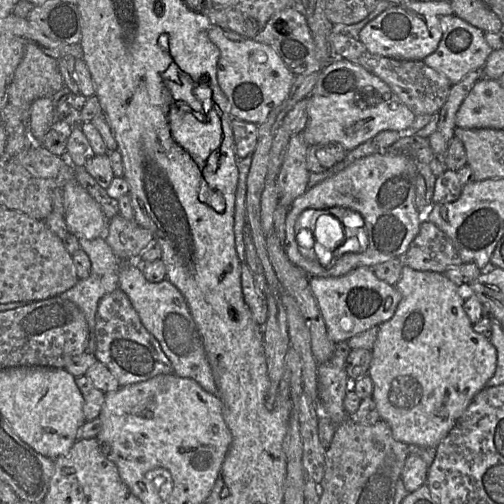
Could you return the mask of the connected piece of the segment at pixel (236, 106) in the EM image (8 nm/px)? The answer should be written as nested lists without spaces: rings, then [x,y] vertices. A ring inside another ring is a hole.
[[[215,24],[209,27],[208,36],[220,49],[217,80],[229,100],[231,118],[262,124],[270,112],[287,97],[296,75],[268,44]]]

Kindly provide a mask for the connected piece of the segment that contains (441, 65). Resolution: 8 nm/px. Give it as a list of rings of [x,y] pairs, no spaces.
[[[455,14],[442,18],[442,30],[443,34],[437,49],[423,61],[427,66],[445,75],[453,85],[461,81],[468,73],[483,68],[493,49],[487,43],[485,33],[481,29]]]

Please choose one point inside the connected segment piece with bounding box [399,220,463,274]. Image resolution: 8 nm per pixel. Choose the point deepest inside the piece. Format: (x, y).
(432, 250)

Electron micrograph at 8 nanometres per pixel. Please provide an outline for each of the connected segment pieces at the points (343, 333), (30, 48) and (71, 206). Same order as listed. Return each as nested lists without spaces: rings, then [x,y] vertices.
[[[358,267],[340,277],[309,277],[310,289],[323,316],[327,334],[335,344],[348,341],[374,326],[380,326],[394,315],[401,301],[395,285],[378,279],[371,267]]]
[[[25,44],[23,58],[8,88],[8,103],[29,107],[40,97],[52,97],[65,87],[57,60],[46,55],[37,45]]]
[[[71,180],[63,187],[64,217],[70,233],[77,238],[106,239],[110,220],[104,215],[99,203],[77,182]]]

